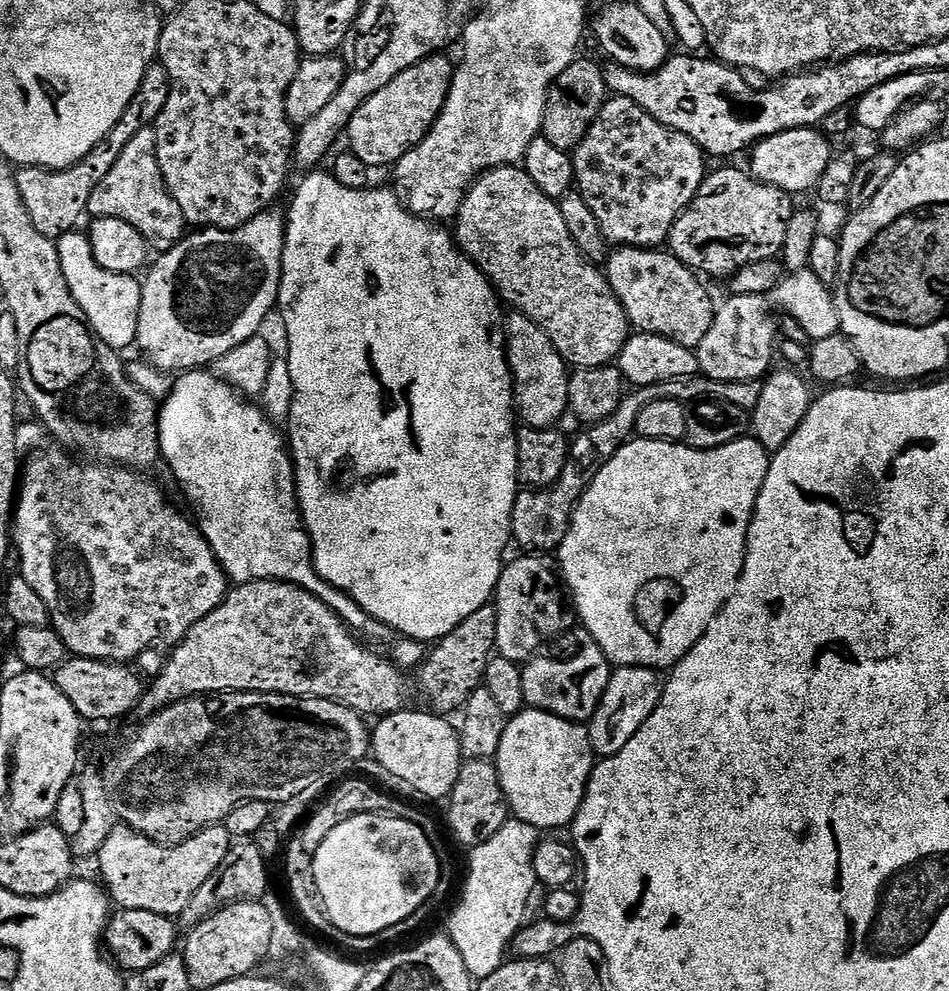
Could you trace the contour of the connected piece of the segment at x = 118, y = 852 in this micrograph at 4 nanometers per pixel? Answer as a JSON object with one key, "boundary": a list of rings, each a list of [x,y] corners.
{"boundary":[[[211,824],[203,828],[198,834],[194,834],[186,842],[181,844],[156,844],[150,838],[146,838],[141,832],[135,832],[127,826],[117,826],[110,838],[102,842],[102,850],[98,857],[100,872],[104,875],[103,887],[106,889],[111,903],[121,909],[150,910],[150,914],[162,914],[177,918],[182,910],[189,905],[190,900],[207,880],[219,870],[226,861],[227,852],[234,845],[234,837],[225,830],[223,824]]]}

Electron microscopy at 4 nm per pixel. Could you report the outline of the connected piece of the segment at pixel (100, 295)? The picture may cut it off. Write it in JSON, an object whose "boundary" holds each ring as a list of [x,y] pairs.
{"boundary":[[[73,230],[56,241],[58,258],[62,262],[62,274],[66,274],[66,286],[74,294],[74,302],[82,310],[93,336],[104,348],[133,347],[138,334],[138,314],[142,306],[142,284],[135,275],[123,276],[110,270],[102,270],[92,253],[92,247],[83,231]]]}

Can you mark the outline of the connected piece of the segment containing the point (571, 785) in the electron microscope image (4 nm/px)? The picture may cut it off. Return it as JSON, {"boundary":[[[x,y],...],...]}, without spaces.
{"boundary":[[[525,707],[524,711],[518,713],[518,715],[511,717],[505,723],[504,733],[501,736],[501,745],[498,746],[498,750],[494,757],[494,763],[498,774],[500,775],[500,785],[504,791],[504,796],[508,799],[508,807],[511,815],[515,819],[522,822],[530,822],[530,826],[541,830],[547,830],[547,828],[564,828],[567,829],[575,820],[578,810],[582,806],[582,802],[585,800],[588,794],[588,779],[594,775],[594,769],[598,764],[598,757],[595,752],[592,751],[592,743],[590,742],[590,734],[587,727],[583,723],[567,720],[566,718],[558,718],[554,714],[549,712],[543,712],[537,708]]]}

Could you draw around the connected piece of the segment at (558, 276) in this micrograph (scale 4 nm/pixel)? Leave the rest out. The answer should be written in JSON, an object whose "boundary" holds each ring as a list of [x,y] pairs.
{"boundary":[[[523,167],[491,168],[475,180],[464,196],[460,213],[456,215],[454,239],[457,248],[492,282],[501,301],[537,324],[546,338],[554,342],[554,350],[558,350],[573,369],[606,368],[619,357],[630,335],[622,304],[609,286],[607,275],[587,260],[582,250],[578,250],[574,238],[570,238],[559,203],[542,194]]]}

